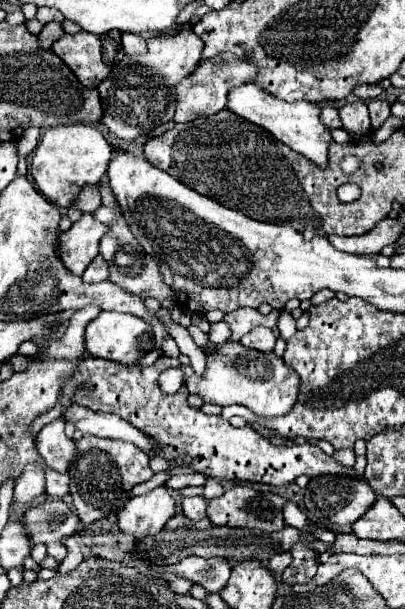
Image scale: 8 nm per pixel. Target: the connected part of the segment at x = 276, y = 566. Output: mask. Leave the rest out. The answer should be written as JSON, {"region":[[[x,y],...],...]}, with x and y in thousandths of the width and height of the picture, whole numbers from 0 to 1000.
{"region":[[[689,908],[689,911],[674,911],[674,915],[664,918],[659,934],[664,934],[669,941],[694,941],[714,924],[719,924],[719,911],[714,911],[714,908]]]}

